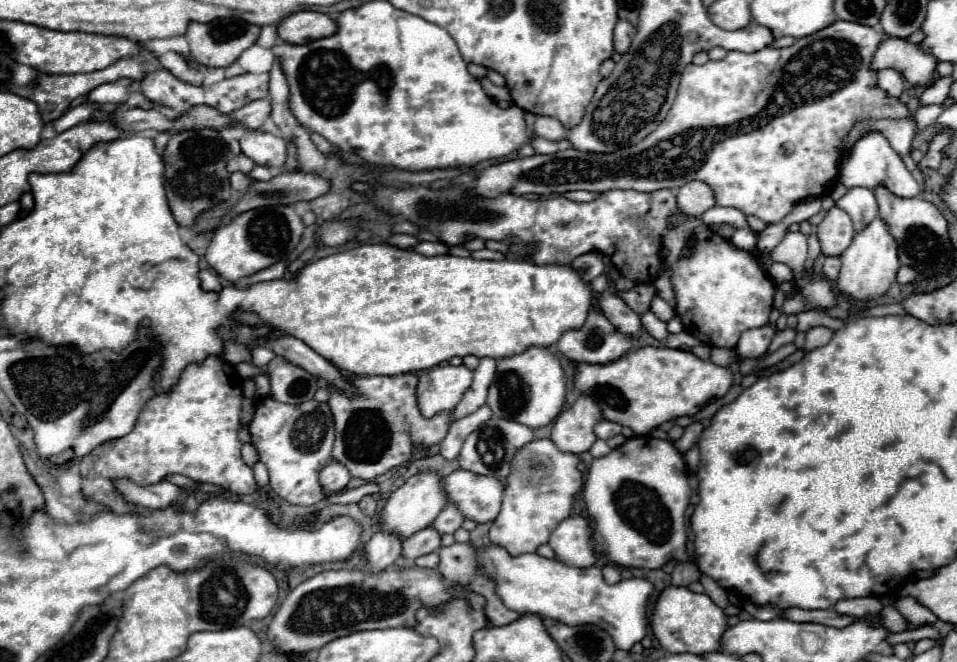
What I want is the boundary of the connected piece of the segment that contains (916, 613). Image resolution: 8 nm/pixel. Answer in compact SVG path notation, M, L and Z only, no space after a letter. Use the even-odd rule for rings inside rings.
M905 596L905 598L901 598L901 600L897 600L897 602L893 602L895 606L897 606L897 610L903 614L903 618L909 622L909 624L913 624L913 626L923 626L923 624L933 624L935 620L937 620L937 616L929 610L929 608L925 608L923 604L919 604L915 598L911 598L911 596Z

